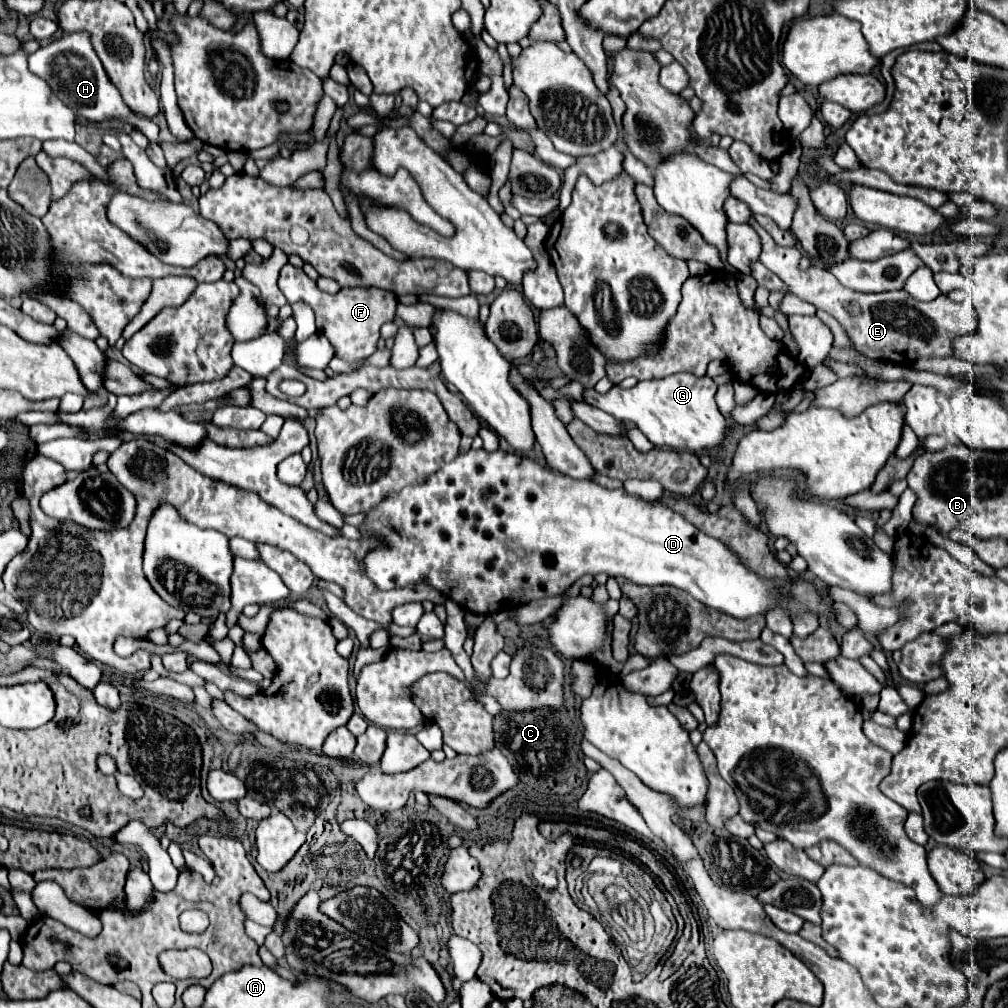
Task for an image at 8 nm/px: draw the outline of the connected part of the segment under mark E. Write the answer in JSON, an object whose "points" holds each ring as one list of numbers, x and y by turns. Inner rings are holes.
{"points":[[754,217,748,219,748,225,754,227,762,239,760,261,774,271,788,287,788,291,818,309,828,311,846,331,852,347,862,355,878,361,892,361,898,365,912,365,922,357,950,357,952,339,960,327,960,307,972,307,968,301,954,303,946,295,930,303,912,299,906,291,888,291,888,293,858,293,848,287,842,287,838,279,822,269,820,265,810,265,806,271,798,269,800,251,796,247,780,247,774,239,756,223]]}

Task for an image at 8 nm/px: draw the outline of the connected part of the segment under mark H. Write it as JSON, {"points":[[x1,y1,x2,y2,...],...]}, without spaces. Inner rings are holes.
{"points":[[72,33,62,35,60,39,54,39,50,45,40,47,36,53,28,57,28,67,34,75,46,79,52,87,52,91,70,105,80,117,86,117,90,121,104,121,104,119,120,118,127,126,135,125,148,138,154,142,159,137,160,128,152,120,136,117,130,113,126,103,122,101,118,89,108,79,102,63,94,55,94,49,90,45,90,37,86,33]]}

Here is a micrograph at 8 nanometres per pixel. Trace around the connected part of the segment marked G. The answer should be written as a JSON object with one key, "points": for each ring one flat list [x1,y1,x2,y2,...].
{"points":[[676,373,658,381,640,381,632,389,614,385,608,393,600,395,594,389,586,389,582,401,594,405,624,423,634,423,654,447,670,447,676,451,702,451,718,447,724,439,726,421,716,407,714,393,718,385,710,377,696,377,692,373]]}

